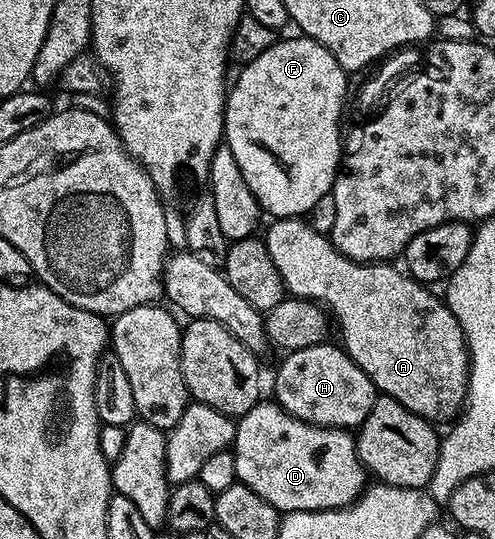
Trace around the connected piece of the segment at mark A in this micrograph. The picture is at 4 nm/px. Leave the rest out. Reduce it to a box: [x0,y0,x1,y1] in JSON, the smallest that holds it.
[262,217,468,425]

